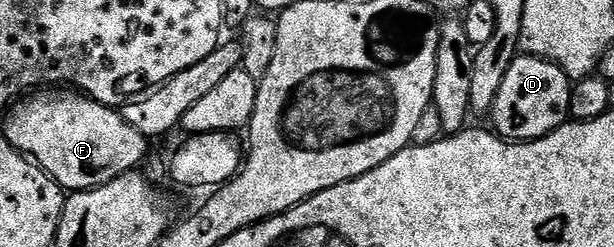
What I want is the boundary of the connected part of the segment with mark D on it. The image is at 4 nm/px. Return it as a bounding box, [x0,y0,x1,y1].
[489,56,573,142]

